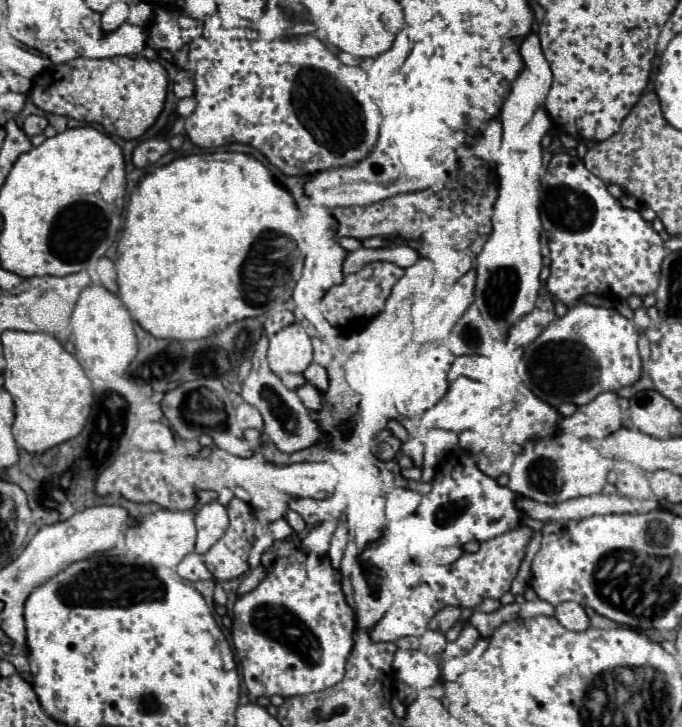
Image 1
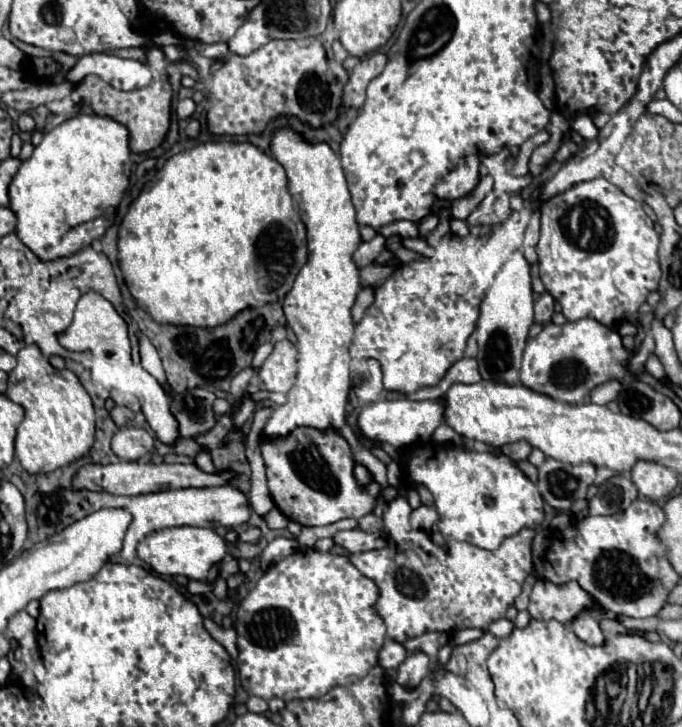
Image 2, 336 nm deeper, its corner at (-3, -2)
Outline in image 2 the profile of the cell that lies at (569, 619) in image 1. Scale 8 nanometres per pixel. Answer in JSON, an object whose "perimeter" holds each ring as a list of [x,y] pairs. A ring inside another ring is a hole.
{"perimeter":[[[581,613],[577,619],[569,623],[569,629],[587,645],[601,645],[603,643],[603,633],[599,629],[599,621],[591,617],[589,613]]]}

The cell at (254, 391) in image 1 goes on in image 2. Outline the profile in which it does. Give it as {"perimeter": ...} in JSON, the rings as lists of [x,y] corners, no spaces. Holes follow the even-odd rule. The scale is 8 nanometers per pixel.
{"perimeter":[[[297,429],[285,439],[275,439],[261,447],[267,469],[267,485],[281,513],[303,525],[331,525],[341,519],[361,519],[377,505],[381,485],[371,479],[367,485],[355,481],[355,461],[347,441],[333,431]]]}

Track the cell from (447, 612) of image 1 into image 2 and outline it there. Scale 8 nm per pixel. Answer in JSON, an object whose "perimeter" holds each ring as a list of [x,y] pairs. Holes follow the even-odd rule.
{"perimeter":[[[425,633],[425,635],[421,635],[421,637],[415,637],[415,639],[405,641],[403,647],[405,647],[407,655],[411,655],[411,653],[415,653],[415,651],[423,651],[423,653],[427,653],[431,659],[435,659],[435,657],[437,657],[437,651],[439,651],[443,645],[447,645],[447,641],[449,641],[449,635],[447,635],[447,633]]]}

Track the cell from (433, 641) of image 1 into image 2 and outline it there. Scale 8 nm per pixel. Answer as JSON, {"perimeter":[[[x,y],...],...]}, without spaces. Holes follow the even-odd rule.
{"perimeter":[[[421,651],[413,653],[399,665],[397,683],[407,689],[415,689],[421,683],[421,679],[429,673],[429,667],[431,667],[431,659],[425,653]]]}

